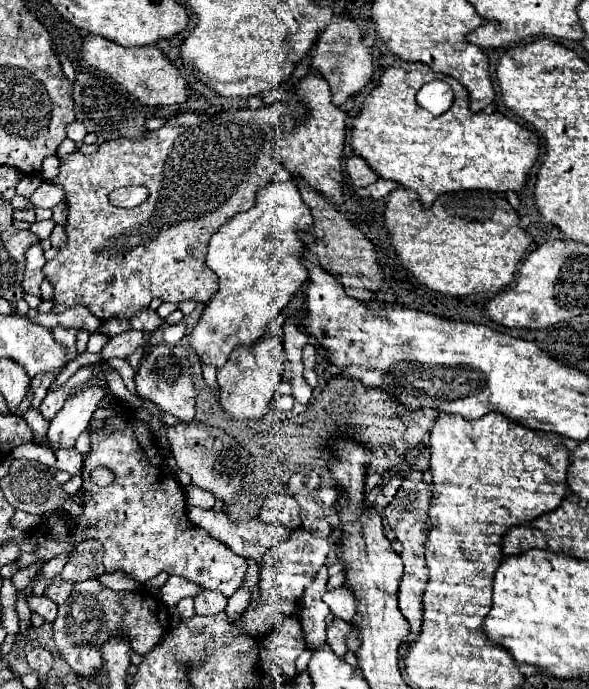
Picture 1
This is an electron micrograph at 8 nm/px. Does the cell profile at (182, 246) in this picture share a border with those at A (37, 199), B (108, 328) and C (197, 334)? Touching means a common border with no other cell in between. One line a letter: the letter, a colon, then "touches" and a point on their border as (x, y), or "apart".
A: touches (60, 188)
B: touches (115, 317)
C: touches (217, 230)

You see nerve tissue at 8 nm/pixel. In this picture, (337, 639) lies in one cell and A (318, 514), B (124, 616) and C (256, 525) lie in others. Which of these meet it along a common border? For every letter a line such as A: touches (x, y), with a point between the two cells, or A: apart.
A: apart
B: apart
C: apart

